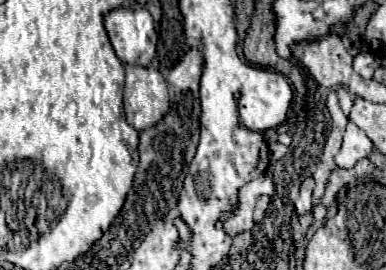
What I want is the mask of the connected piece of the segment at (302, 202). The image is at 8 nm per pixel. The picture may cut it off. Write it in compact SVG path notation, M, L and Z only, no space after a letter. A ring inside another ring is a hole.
M306 177L300 185L300 195L296 199L296 213L298 215L306 215L312 207L312 189L314 189L314 179L312 177Z

